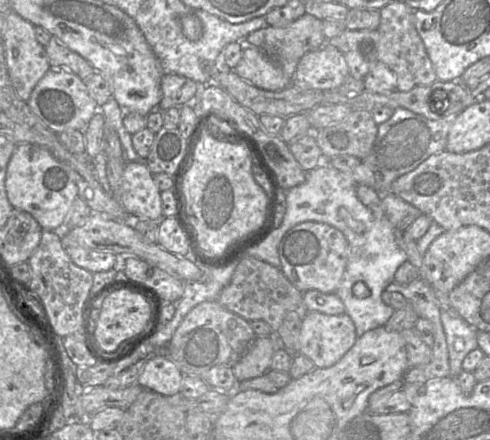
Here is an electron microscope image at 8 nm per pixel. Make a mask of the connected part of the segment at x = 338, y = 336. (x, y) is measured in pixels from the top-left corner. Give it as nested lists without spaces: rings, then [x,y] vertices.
[[[308,312],[302,320],[298,354],[308,357],[316,368],[336,364],[358,338],[354,322],[347,314]]]

